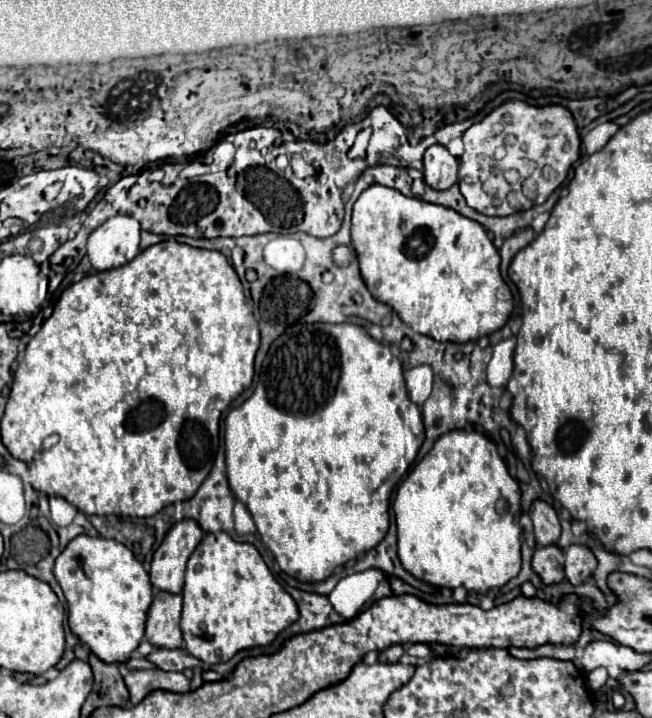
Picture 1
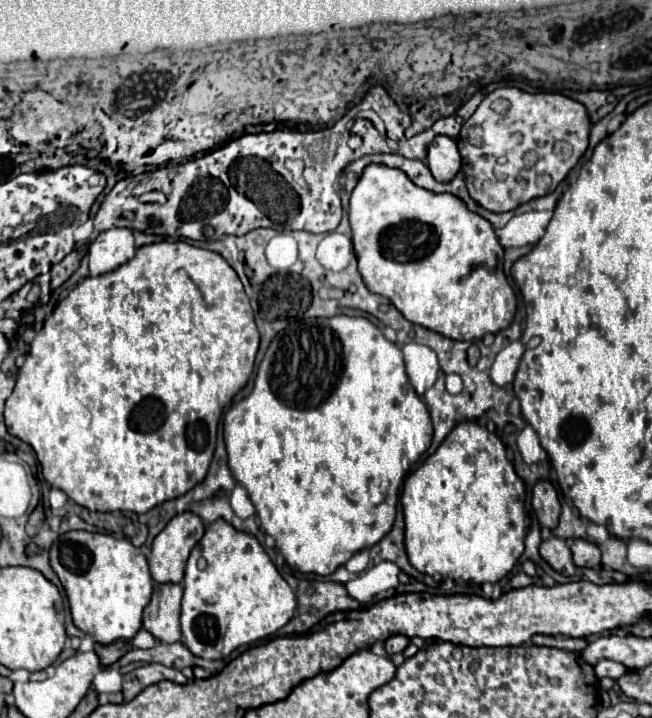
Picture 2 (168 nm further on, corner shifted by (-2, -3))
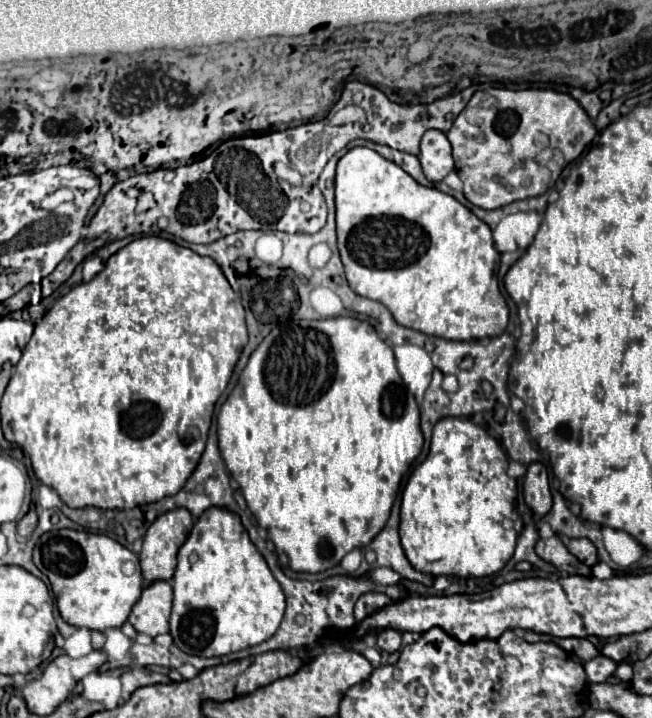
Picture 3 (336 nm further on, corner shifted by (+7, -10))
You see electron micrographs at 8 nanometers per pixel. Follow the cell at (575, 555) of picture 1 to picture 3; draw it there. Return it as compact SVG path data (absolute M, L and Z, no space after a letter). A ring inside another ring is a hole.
M572 538L568 542L568 550L580 560L584 562L586 566L594 566L598 562L598 554L596 554L596 548L594 544L588 540L588 538Z

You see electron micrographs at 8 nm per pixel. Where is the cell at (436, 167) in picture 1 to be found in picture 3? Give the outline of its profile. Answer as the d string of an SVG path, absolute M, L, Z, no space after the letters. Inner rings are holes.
M426 130L420 144L420 164L430 182L440 182L454 168L452 148L444 132Z

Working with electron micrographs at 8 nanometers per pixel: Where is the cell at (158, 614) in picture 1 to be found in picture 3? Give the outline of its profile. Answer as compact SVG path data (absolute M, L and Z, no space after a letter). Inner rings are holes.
M158 580L148 584L142 590L140 600L134 604L128 622L148 636L158 636L168 632L170 620L170 606L172 606L172 586L166 580Z

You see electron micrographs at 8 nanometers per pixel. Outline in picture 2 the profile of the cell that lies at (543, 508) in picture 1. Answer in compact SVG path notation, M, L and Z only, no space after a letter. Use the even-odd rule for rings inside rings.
M539 481L533 487L533 509L535 509L535 515L541 523L541 527L547 527L547 529L557 527L561 505L559 505L557 493L549 481Z

